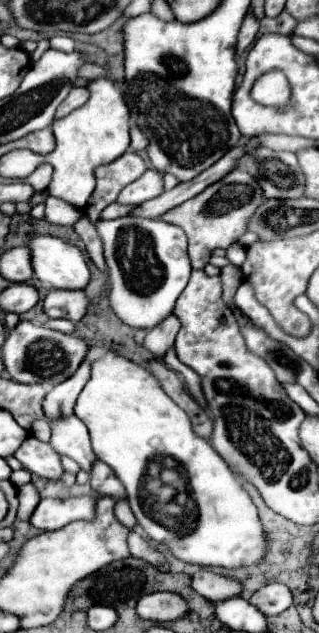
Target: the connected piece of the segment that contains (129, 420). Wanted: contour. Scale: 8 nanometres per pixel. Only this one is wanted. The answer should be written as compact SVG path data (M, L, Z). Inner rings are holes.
M112 351L98 357L92 361L92 377L78 395L74 413L88 427L96 457L106 461L126 487L130 509L152 541L168 545L174 557L200 567L222 565L236 569L262 561L266 555L266 537L256 505L228 463L206 439L194 433L190 417L178 409L146 367ZM154 457L174 457L188 471L192 501L198 509L198 517L190 529L182 527L178 519L168 519L168 525L164 525L144 513L140 487L146 465Z

